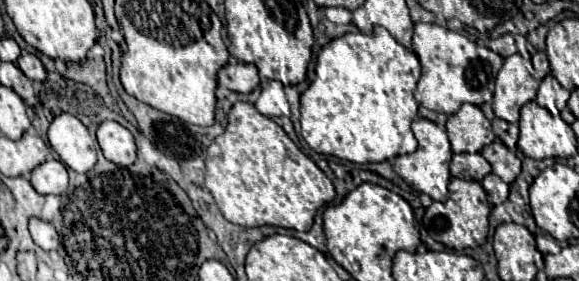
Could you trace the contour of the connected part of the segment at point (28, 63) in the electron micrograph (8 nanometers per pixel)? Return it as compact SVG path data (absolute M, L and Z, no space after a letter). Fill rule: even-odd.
M21 51L21 57L17 61L19 69L33 81L45 81L47 77L47 71L41 63L41 59L35 55L35 53L29 53L29 51Z

